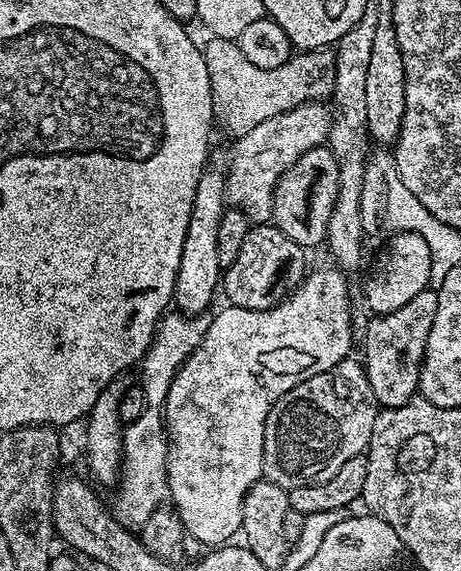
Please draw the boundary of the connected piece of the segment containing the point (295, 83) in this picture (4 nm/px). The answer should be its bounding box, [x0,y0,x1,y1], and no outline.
[202,37,336,136]

